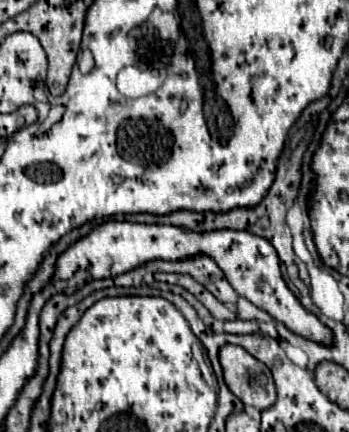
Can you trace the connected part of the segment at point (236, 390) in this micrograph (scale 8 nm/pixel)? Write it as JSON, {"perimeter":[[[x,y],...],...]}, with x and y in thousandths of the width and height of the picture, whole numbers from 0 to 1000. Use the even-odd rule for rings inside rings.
{"perimeter":[[[642,799],[630,808],[630,840],[642,854],[642,882],[659,905],[693,924],[705,938],[728,938],[734,947],[756,951],[785,938],[791,900],[779,882],[774,854],[728,831],[705,808],[682,799]],[[745,877],[751,896],[728,896]]]}

